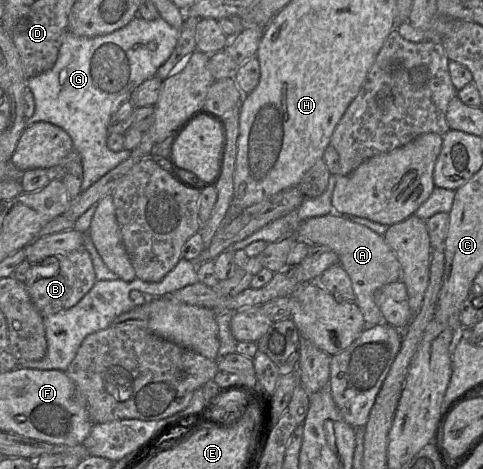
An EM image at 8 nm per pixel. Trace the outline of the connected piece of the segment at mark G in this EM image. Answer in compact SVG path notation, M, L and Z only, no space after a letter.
M136 16L133 18L126 26L110 33L107 35L96 36L96 37L81 37L74 35L71 32L67 32L65 35L61 47L59 49L57 60L54 66L39 75L36 75L26 81L26 87L33 93L35 101L35 111L34 114L26 119L26 127L31 126L37 122L43 121L56 125L66 131L72 139L73 148L76 150L82 158L83 164L83 182L81 184L81 192L90 188L95 182L97 182L106 173L117 167L121 162L126 160L130 155L132 150L122 150L120 152L114 152L110 150L107 146L108 138L108 126L113 114L120 108L120 106L130 100L132 92L141 85L145 80L153 78L156 76L158 69L168 60L174 51L178 38L180 35L180 30L169 25L162 17L154 21L147 21L141 17Z

